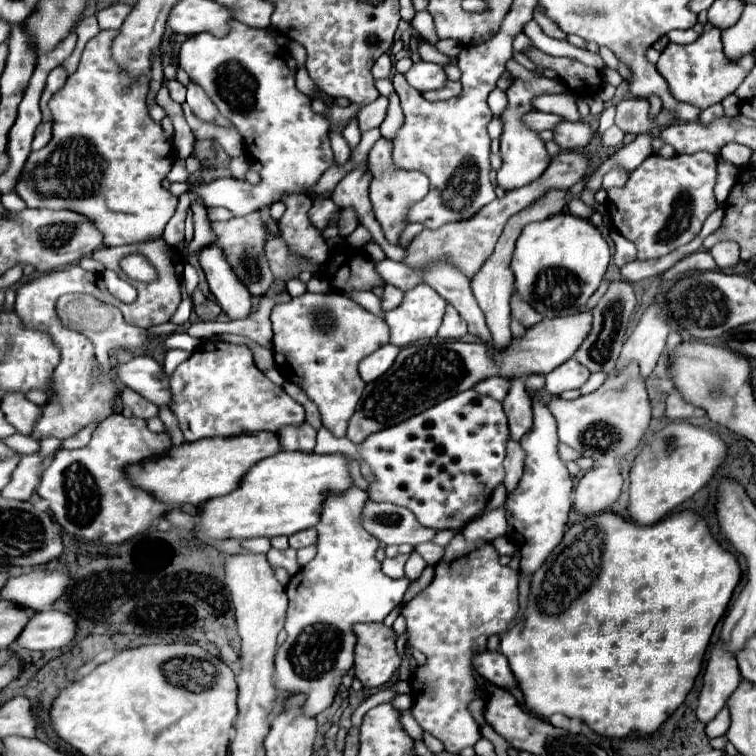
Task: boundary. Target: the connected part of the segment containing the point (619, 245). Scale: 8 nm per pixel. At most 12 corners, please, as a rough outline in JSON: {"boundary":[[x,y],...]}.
{"boundary":[[615,229],[611,239],[615,243],[617,267],[637,259],[635,245],[629,243]]}

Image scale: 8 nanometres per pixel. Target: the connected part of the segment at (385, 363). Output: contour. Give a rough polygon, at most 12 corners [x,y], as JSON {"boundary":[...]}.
{"boundary":[[383,345],[359,363],[363,381],[381,377],[399,355],[399,347]]}

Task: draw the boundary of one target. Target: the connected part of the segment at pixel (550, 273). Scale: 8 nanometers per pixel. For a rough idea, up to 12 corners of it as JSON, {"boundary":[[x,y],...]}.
{"boundary":[[569,213],[521,231],[515,291],[543,317],[597,291],[611,249]]}

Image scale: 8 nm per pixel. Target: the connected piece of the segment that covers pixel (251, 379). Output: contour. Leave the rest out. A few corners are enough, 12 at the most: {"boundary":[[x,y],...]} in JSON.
{"boundary":[[201,343],[171,377],[187,441],[303,423],[247,347]]}

